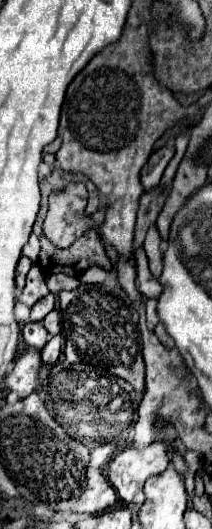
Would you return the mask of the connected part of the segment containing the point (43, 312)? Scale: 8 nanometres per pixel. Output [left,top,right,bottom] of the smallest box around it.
[30,293,56,321]

